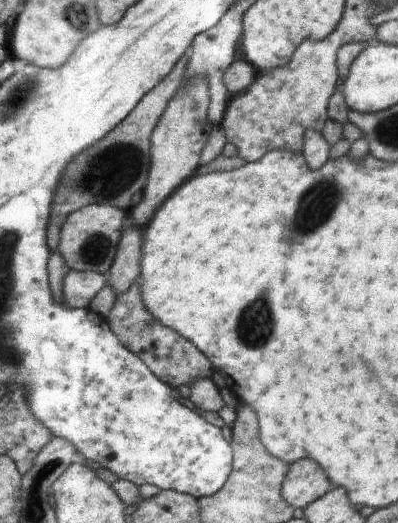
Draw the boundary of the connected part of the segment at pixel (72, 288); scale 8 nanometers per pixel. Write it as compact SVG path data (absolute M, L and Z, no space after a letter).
M71 270L64 281L64 305L68 308L88 309L96 294L107 285L109 279L108 274L100 272Z

